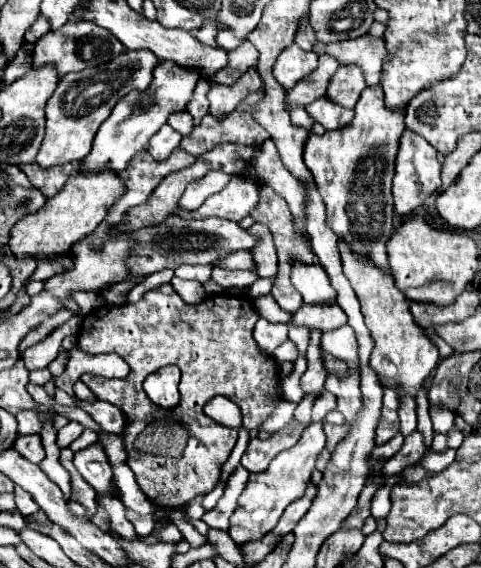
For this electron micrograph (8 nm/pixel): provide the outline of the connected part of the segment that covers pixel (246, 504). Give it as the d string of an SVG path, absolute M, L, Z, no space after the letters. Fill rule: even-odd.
M312 422L310 426L306 426L306 430L302 432L300 440L292 448L282 450L270 462L270 466L264 472L252 474L248 478L246 488L244 488L244 492L238 498L238 508L232 514L230 528L228 528L228 534L230 534L230 538L236 544L258 540L264 534L268 534L276 526L276 522L282 516L284 508L290 502L294 502L294 500L304 496L306 484L308 484L310 474L314 470L314 462L316 462L318 454L322 452L324 444L326 444L326 434L324 434L324 428L322 428L322 422Z

